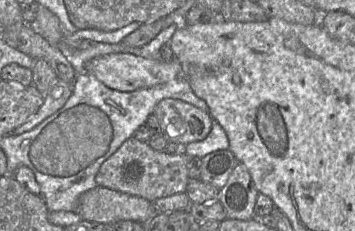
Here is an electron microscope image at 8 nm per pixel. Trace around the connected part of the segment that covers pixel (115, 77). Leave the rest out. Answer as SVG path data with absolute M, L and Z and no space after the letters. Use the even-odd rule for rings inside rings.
M115 53L96 57L85 65L85 73L92 74L108 88L121 92L150 88L185 77L183 67L176 59L171 62L165 62L146 59L130 53Z

